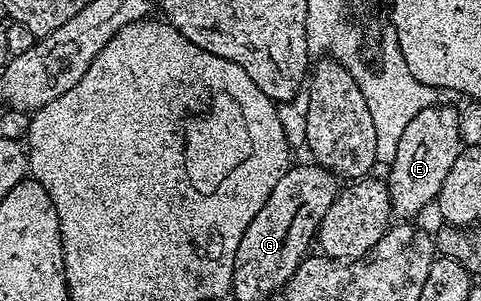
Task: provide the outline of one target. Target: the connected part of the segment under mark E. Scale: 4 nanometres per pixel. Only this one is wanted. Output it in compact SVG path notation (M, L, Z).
M436 105L417 113L409 126L401 133L401 141L397 141L397 157L389 165L391 171L385 175L385 182L391 198L391 213L396 220L411 221L427 206L434 204L441 193L441 185L445 185L445 177L449 169L453 169L453 161L457 161L459 152L465 144L459 131L460 112L451 107Z

